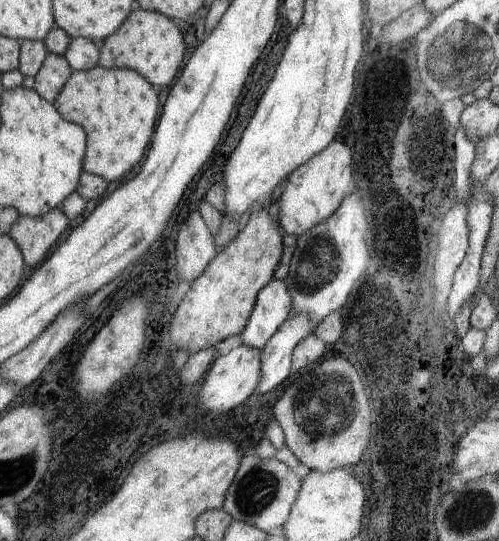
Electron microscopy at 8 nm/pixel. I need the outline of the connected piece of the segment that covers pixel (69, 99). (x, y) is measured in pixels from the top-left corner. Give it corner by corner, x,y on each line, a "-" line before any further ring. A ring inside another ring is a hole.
98,65
89,70
73,70
53,104
66,121
78,123
80,127
84,127
84,131
88,135
83,171
103,177
109,182
122,180
122,177
144,157
144,151
150,143
156,119
158,119
158,111
160,111
158,93
136,71
118,68
106,69

